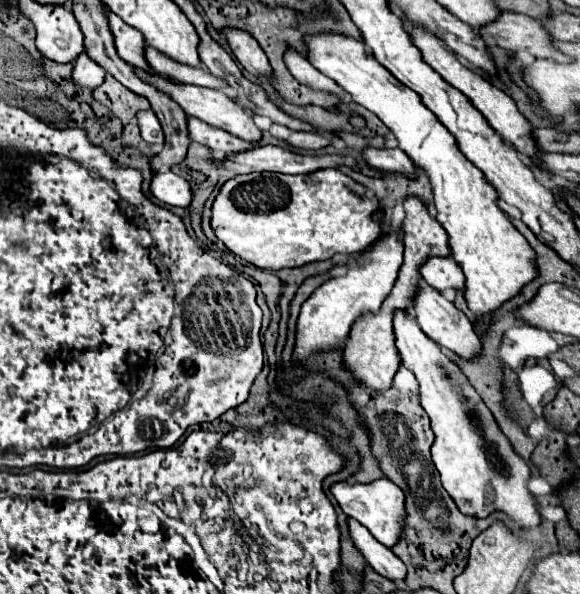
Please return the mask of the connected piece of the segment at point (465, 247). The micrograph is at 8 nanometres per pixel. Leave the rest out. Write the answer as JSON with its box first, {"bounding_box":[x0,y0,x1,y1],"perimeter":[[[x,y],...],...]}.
{"bounding_box":[304,32,538,322],"perimeter":[[[322,32],[322,34],[306,34],[304,44],[308,46],[308,60],[312,62],[312,66],[318,68],[324,76],[338,82],[350,94],[352,102],[362,104],[364,108],[374,112],[394,132],[394,136],[398,138],[398,146],[414,160],[416,166],[420,166],[428,174],[432,192],[434,192],[434,204],[438,210],[436,220],[440,220],[440,224],[448,232],[452,258],[462,266],[462,272],[466,276],[466,302],[468,302],[470,310],[476,312],[478,322],[488,322],[492,312],[504,300],[510,300],[512,296],[516,296],[520,292],[520,288],[524,284],[528,284],[538,274],[534,260],[532,260],[534,250],[530,248],[526,238],[512,226],[508,216],[494,202],[496,200],[494,188],[486,182],[484,174],[476,166],[472,166],[472,162],[460,152],[454,136],[424,106],[420,96],[416,96],[416,92],[412,92],[410,88],[400,84],[400,80],[396,80],[392,76],[392,72],[388,72],[380,62],[376,62],[374,56],[366,50],[366,44],[362,40],[356,40],[352,36],[338,34],[338,32]]]}

